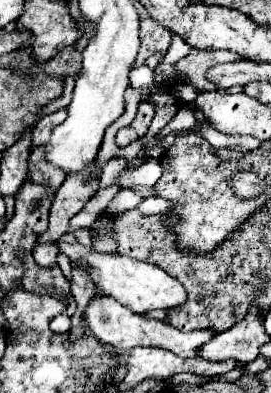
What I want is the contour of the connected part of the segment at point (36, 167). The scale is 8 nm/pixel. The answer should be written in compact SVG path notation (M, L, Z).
M35 147L29 155L29 167L27 167L27 181L37 183L37 185L45 185L49 187L53 193L59 189L59 185L65 181L65 173L59 171L57 167L45 163L43 157L43 147Z

